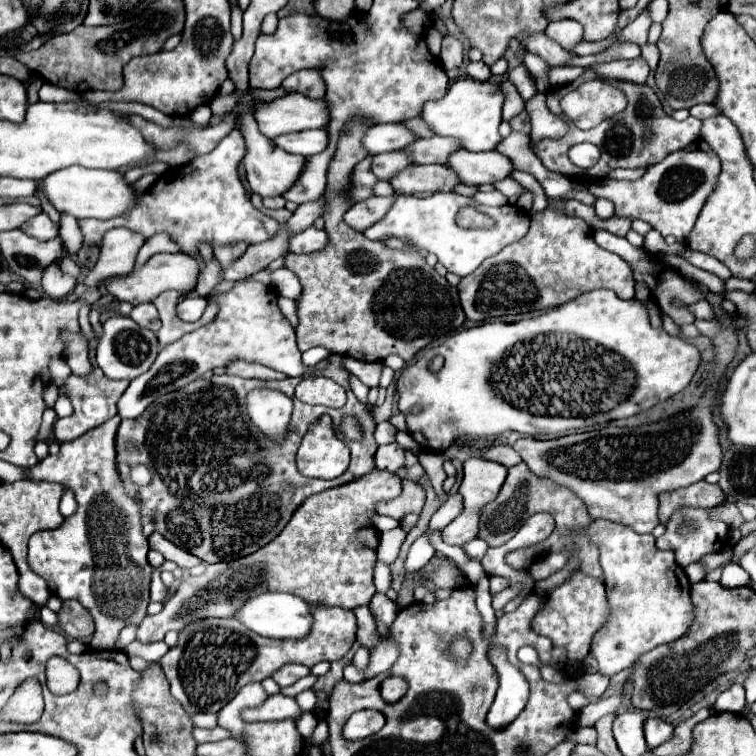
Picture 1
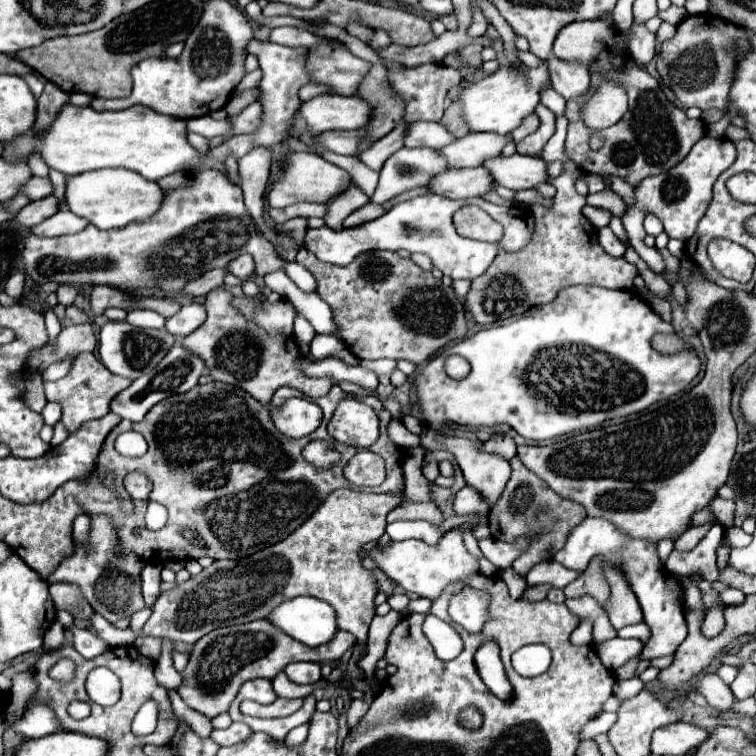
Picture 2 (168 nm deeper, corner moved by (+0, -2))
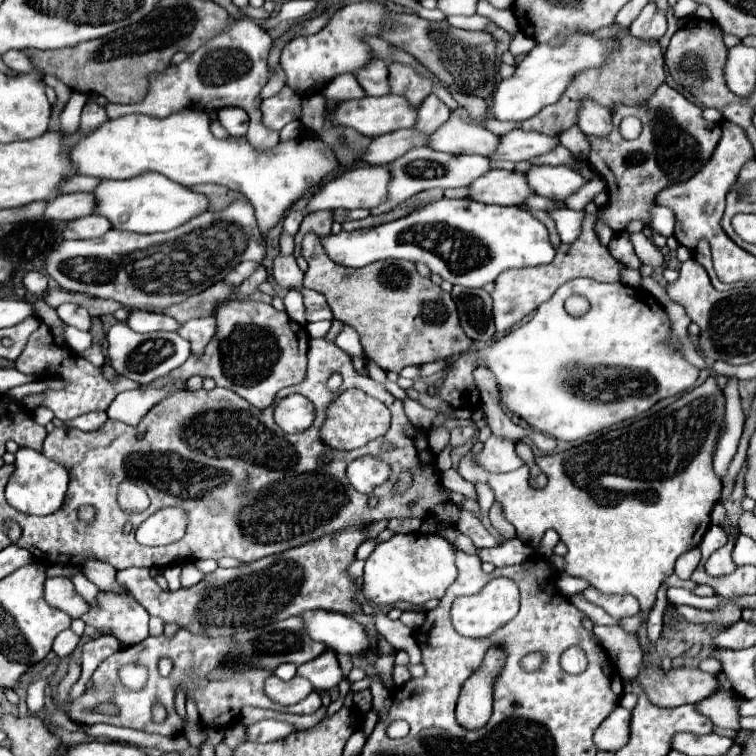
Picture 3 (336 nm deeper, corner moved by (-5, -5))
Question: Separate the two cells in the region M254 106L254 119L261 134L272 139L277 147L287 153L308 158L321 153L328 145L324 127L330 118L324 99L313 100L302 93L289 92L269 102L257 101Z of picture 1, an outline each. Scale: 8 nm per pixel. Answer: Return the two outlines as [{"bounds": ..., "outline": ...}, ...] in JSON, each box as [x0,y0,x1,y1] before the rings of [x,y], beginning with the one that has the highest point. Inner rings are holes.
[{"bounds":[254,92,330,139],"outline":[[[289,92],[269,102],[257,101],[254,106],[259,131],[268,139],[286,133],[324,129],[330,119],[324,99],[309,99],[302,93]]]},{"bounds":[272,129,328,158],"outline":[[[324,129],[286,133],[272,139],[277,147],[297,156],[308,158],[321,153],[328,145],[328,135]]]}]

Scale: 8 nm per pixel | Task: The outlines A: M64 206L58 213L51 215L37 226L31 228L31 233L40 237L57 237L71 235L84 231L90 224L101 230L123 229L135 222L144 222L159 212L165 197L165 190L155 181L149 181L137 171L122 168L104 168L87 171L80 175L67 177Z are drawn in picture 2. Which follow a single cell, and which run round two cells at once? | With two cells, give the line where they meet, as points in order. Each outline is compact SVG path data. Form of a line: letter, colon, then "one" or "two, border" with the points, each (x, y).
A: two, border (64, 206), (83, 216), (90, 223)

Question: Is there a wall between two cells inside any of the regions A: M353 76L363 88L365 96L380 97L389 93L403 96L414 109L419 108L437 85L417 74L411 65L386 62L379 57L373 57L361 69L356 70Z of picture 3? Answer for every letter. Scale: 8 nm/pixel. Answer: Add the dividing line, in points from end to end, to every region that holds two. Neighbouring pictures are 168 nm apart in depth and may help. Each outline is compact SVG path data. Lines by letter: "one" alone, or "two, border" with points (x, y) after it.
A: two, border (388, 62), (386, 67), (389, 92)

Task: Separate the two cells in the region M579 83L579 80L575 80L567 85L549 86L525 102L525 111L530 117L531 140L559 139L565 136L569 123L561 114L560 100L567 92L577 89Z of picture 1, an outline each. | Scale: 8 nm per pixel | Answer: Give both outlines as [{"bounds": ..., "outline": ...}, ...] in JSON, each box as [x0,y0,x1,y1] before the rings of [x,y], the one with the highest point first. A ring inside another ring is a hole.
[{"bounds":[544,80,580,116],"outline":[[[575,80],[567,85],[561,86],[549,86],[547,90],[544,91],[546,96],[546,105],[549,108],[549,112],[557,116],[562,116],[560,109],[560,100],[567,94],[567,92],[574,91],[579,86],[580,81]]]},{"bounds":[525,92,568,140],"outline":[[[537,92],[533,98],[527,100],[525,111],[530,117],[531,140],[559,139],[567,133],[568,121],[563,116],[549,112],[544,92]]]}]

